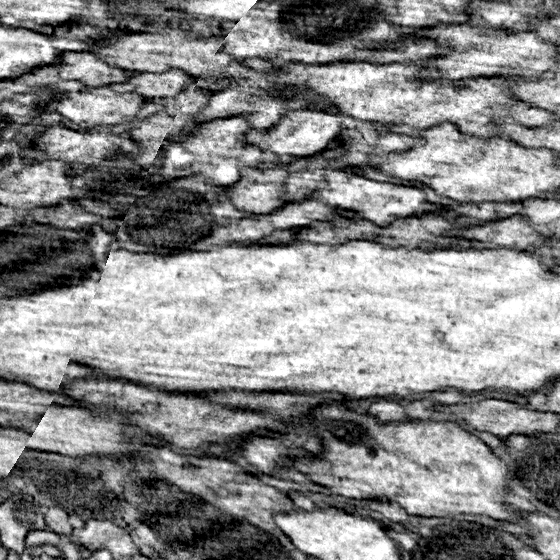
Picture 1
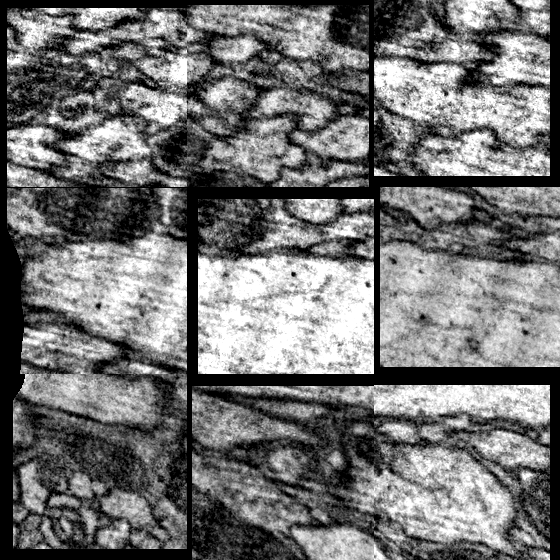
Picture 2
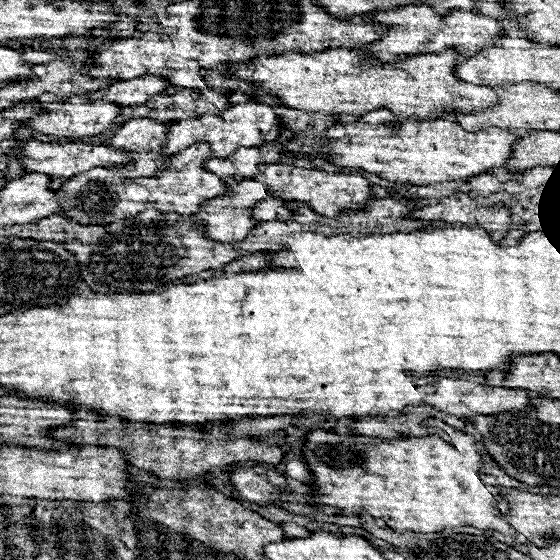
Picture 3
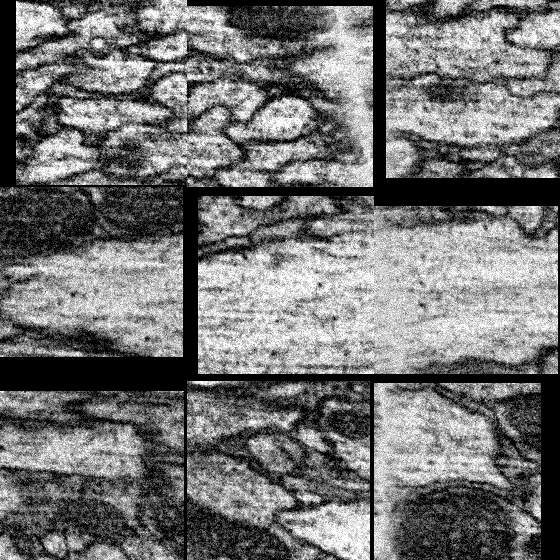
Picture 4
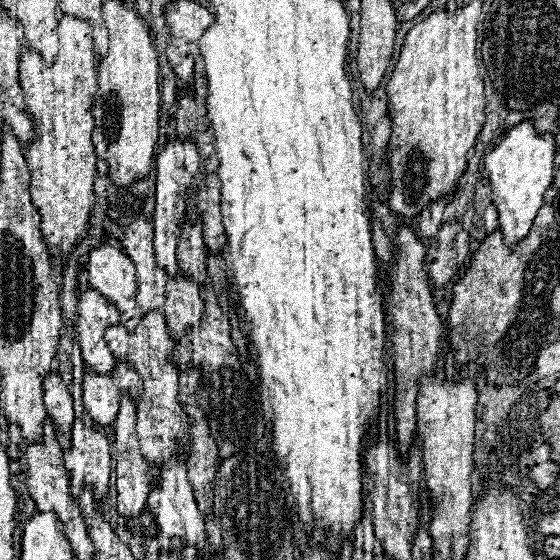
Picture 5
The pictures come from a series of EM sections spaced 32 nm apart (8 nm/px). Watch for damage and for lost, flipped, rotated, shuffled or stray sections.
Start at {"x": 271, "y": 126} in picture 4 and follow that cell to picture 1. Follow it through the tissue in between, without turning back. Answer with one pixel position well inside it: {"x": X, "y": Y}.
{"x": 299, "y": 135}

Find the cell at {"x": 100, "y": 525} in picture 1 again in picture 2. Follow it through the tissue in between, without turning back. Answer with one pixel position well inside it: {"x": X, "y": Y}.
{"x": 118, "y": 504}

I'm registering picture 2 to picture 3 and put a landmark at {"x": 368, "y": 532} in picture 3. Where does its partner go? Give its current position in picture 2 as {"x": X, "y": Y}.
{"x": 383, "y": 533}

